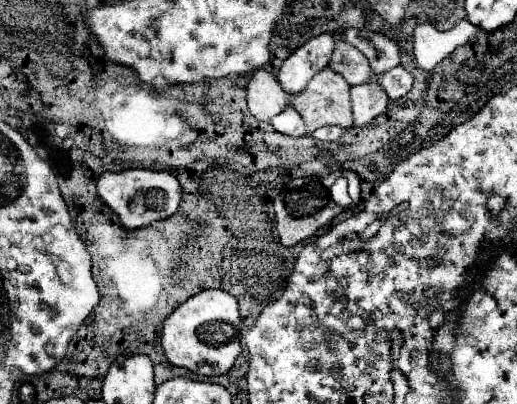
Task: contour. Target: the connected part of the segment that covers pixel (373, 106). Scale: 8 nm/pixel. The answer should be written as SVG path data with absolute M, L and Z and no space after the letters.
M367 81L365 85L353 85L353 123L357 127L369 125L387 107L387 93L377 81Z

